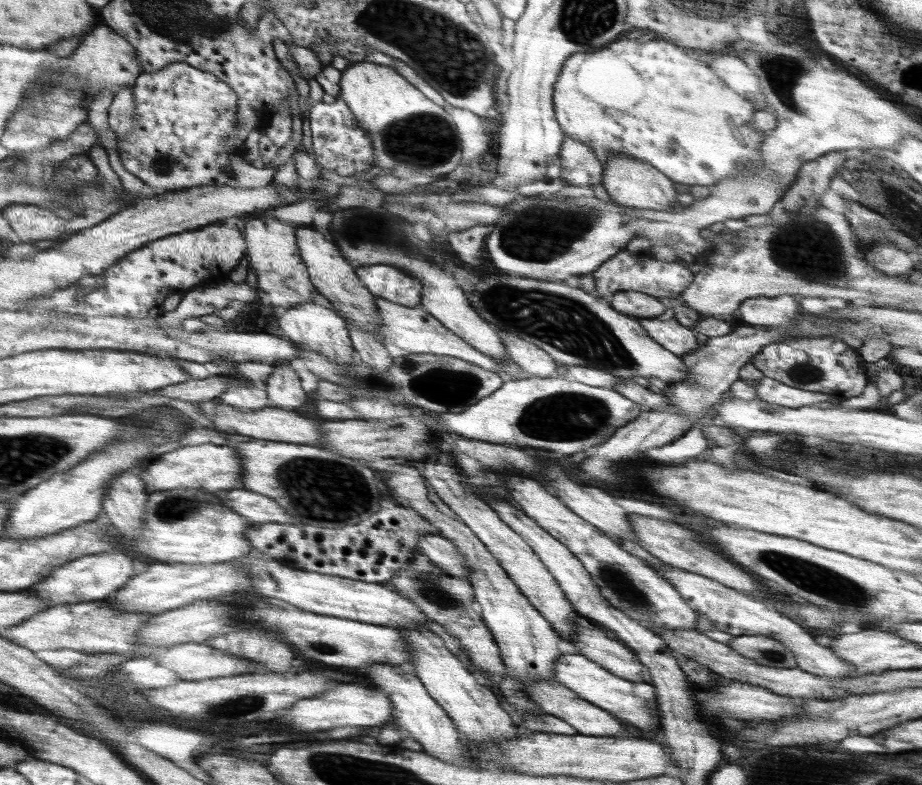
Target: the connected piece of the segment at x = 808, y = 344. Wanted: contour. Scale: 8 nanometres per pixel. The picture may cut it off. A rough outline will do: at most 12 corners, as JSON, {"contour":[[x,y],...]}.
{"contour":[[833,336],[767,344],[751,359],[794,388],[858,396],[856,349]]}

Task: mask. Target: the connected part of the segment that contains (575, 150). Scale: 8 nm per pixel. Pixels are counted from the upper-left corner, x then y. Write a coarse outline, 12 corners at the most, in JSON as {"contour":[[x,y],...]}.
{"contour":[[565,138],[559,156],[563,180],[600,191],[604,163]]}

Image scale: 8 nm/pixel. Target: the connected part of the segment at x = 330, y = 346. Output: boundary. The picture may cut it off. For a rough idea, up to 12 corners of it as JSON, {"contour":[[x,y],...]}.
{"contour":[[324,302],[278,313],[278,326],[334,364],[351,364],[347,322]]}

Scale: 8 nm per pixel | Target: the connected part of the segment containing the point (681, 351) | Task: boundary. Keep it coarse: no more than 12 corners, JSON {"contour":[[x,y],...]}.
{"contour":[[676,318],[638,319],[654,342],[681,357],[701,345]]}

